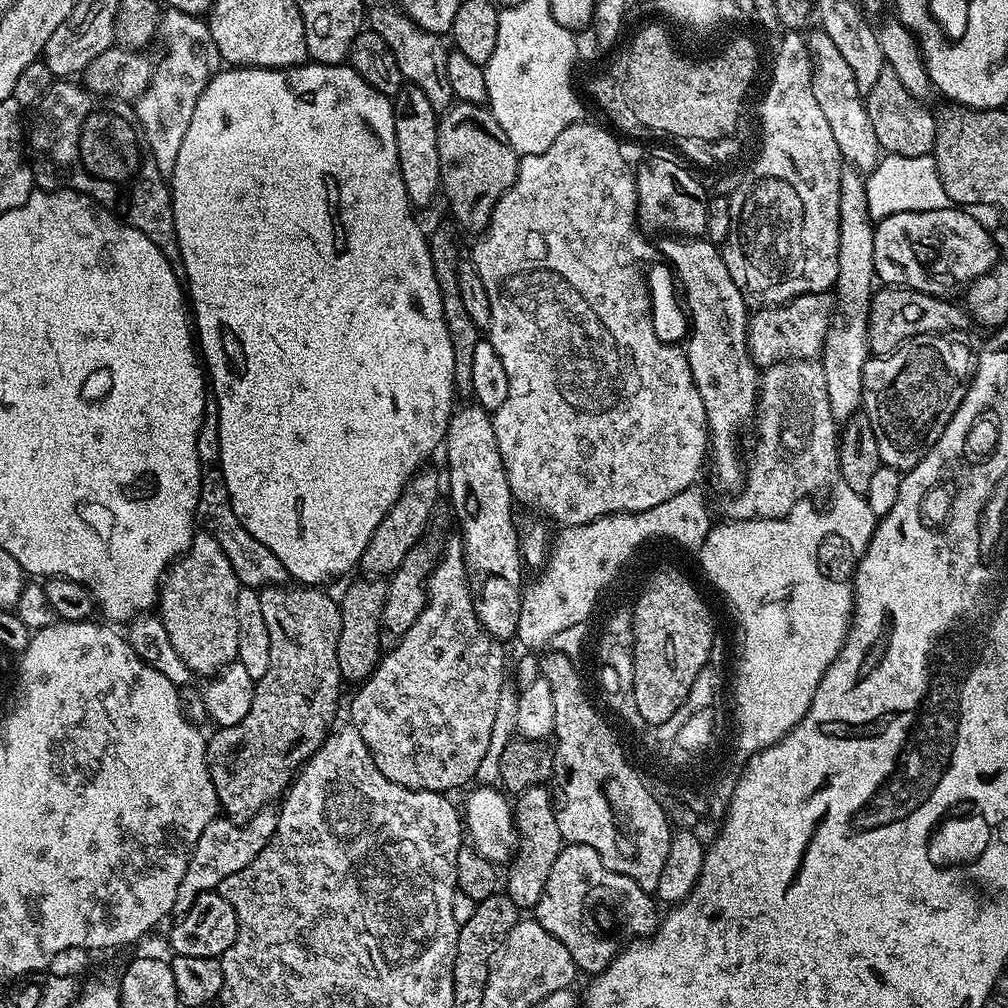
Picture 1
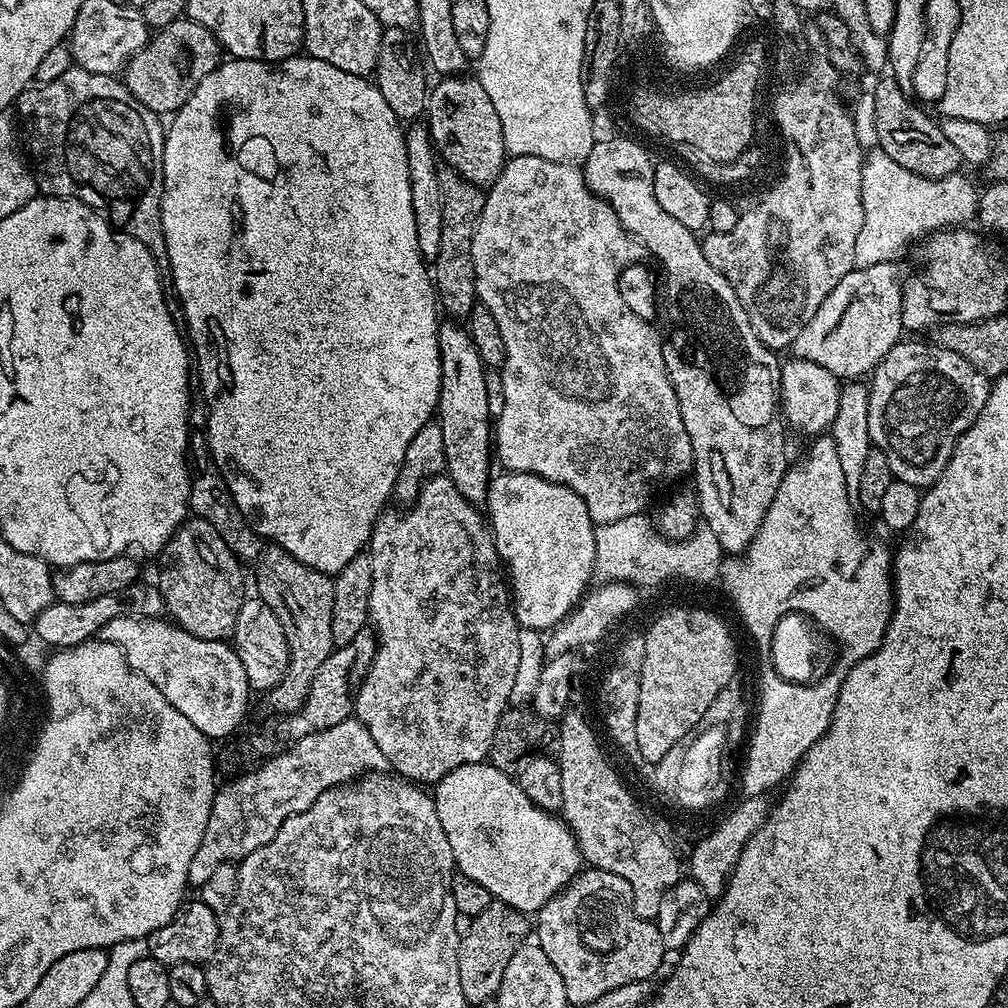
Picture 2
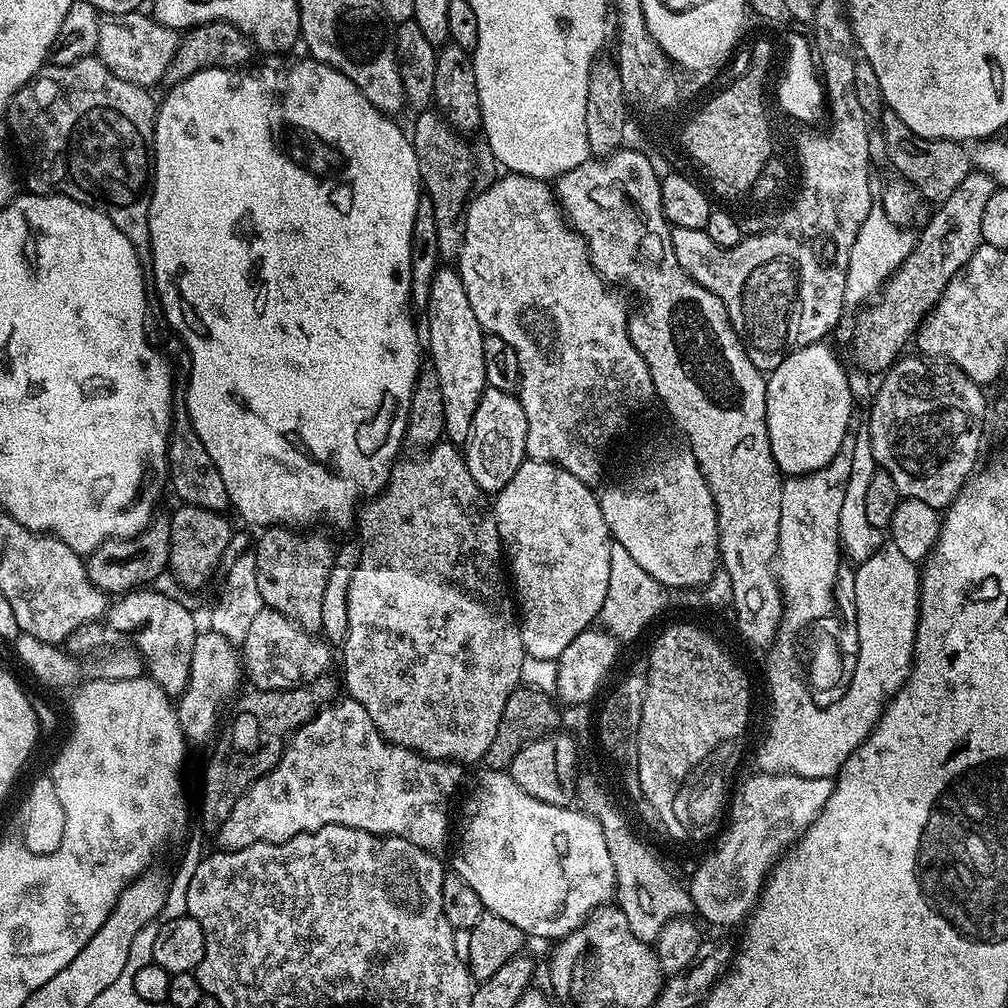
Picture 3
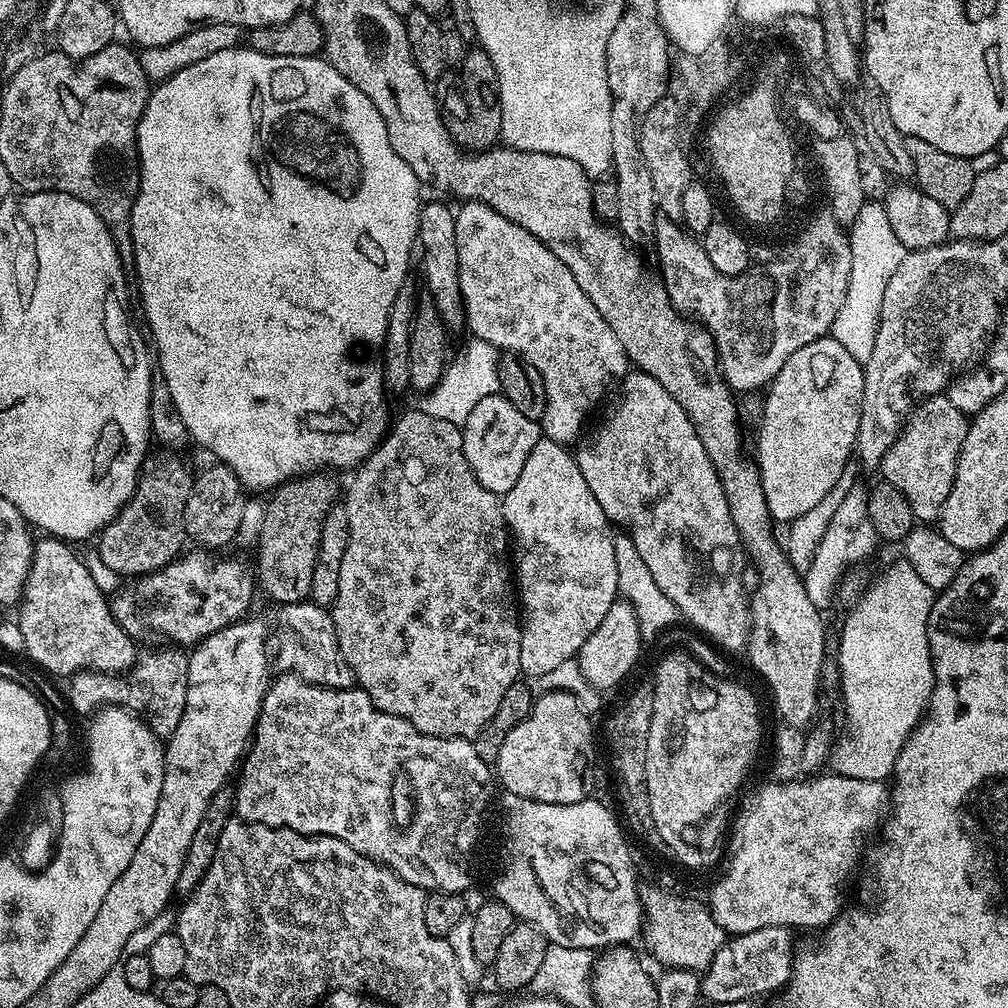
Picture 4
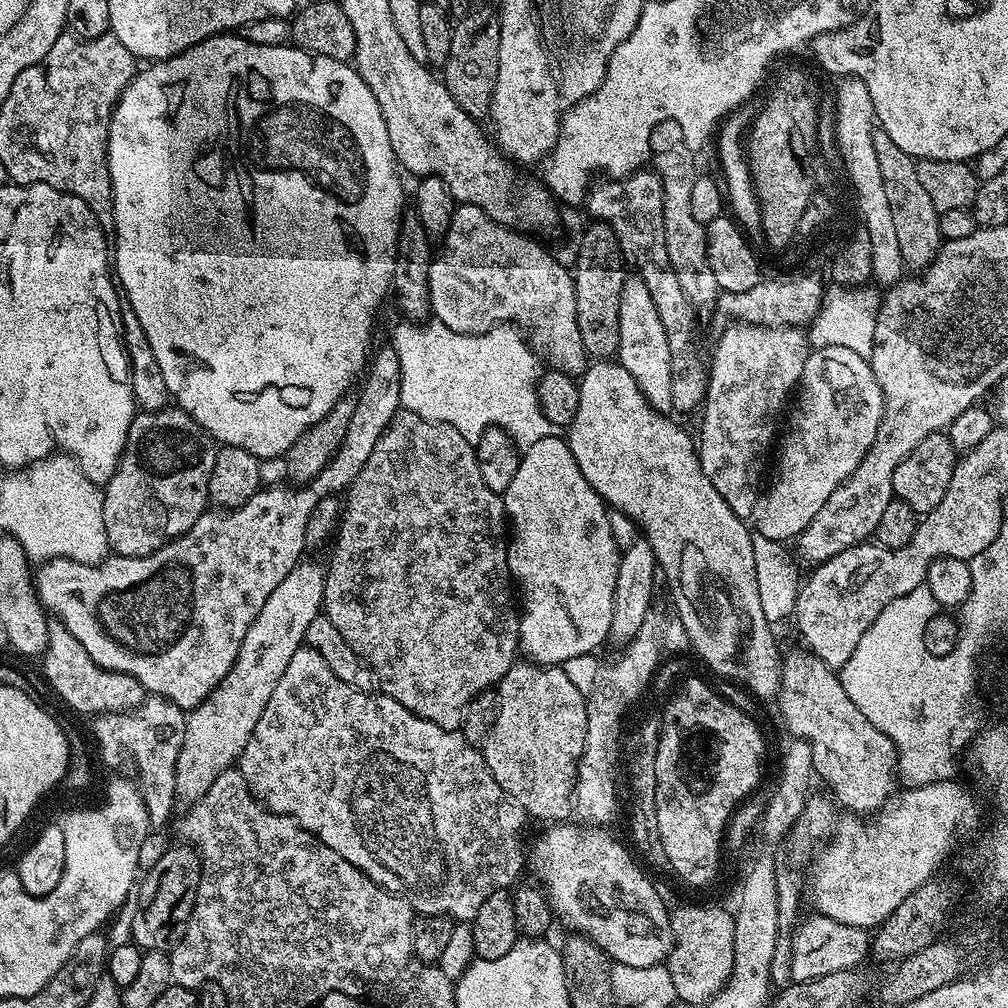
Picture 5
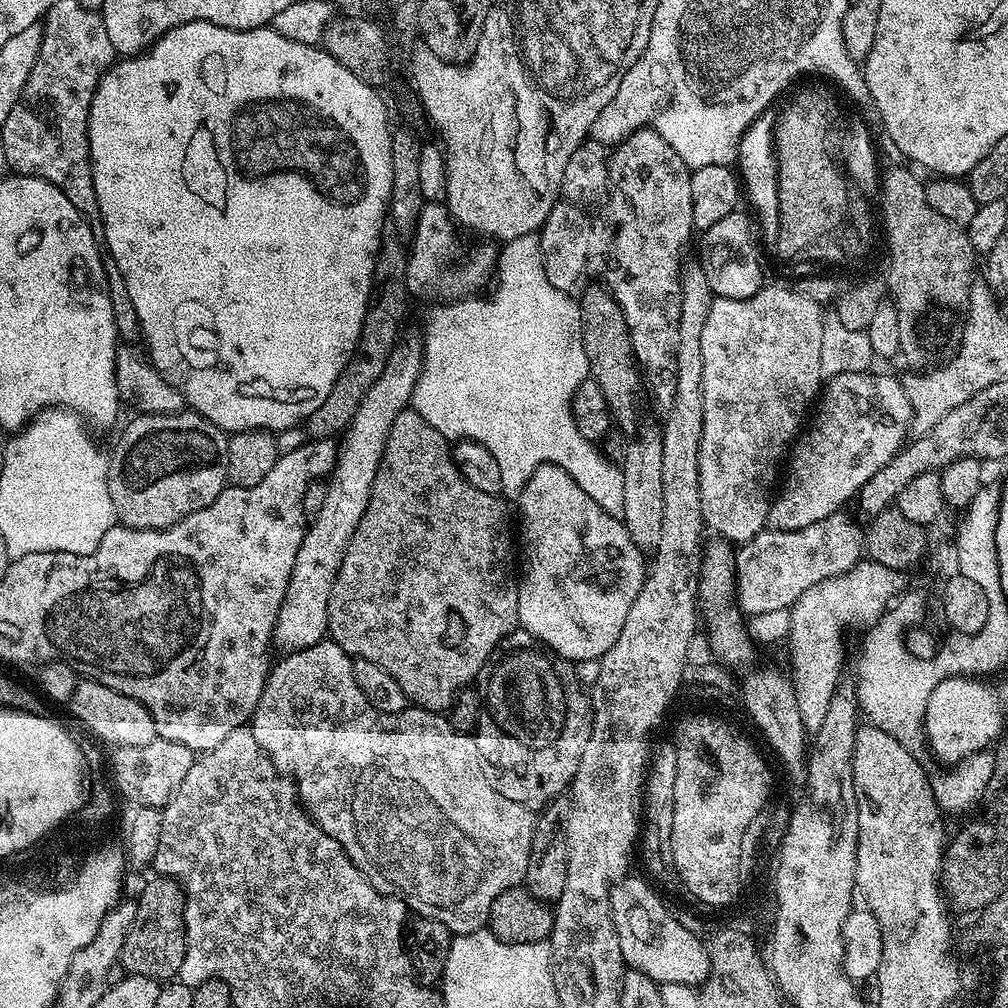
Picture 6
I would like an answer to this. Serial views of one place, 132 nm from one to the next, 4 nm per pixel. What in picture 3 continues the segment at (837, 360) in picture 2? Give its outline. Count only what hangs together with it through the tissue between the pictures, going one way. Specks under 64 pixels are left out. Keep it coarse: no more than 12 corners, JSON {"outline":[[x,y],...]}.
{"outline":[[973,170],[859,313],[856,360],[883,373],[983,241],[998,185]]}

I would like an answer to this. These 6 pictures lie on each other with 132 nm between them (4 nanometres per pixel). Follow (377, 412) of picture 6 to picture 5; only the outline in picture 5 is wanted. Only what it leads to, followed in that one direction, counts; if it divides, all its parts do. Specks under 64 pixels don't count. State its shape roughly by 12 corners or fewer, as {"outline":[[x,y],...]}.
{"outline":[[304,558],[266,598],[230,674],[186,716],[181,801],[239,761],[324,607]]}

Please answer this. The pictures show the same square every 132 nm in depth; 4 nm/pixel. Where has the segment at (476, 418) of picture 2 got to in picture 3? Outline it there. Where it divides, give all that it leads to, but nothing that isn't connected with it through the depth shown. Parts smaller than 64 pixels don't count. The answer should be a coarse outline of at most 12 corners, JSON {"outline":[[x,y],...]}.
{"outline":[[455,267],[436,269],[426,352],[444,436],[463,446],[488,387],[482,342]]}

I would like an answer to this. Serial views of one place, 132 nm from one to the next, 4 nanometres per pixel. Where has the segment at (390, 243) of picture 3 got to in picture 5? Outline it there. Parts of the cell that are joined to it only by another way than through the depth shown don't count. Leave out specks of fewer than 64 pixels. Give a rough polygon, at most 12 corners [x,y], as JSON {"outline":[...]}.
{"outline":[[240,34],[110,118],[175,407],[284,456],[351,389],[402,172],[355,67]]}

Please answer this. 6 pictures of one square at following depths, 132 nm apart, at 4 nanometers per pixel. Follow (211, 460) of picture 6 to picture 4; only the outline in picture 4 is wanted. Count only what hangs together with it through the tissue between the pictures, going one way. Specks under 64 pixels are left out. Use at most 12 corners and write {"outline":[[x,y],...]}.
{"outline":[[175,451],[145,459],[132,499],[98,534],[121,578],[181,555],[194,472]]}

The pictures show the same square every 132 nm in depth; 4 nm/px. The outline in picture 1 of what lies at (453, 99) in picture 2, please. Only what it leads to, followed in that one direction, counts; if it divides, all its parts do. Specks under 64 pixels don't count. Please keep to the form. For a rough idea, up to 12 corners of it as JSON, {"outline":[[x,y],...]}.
{"outline":[[482,104],[439,117],[442,196],[483,233],[518,153]]}

